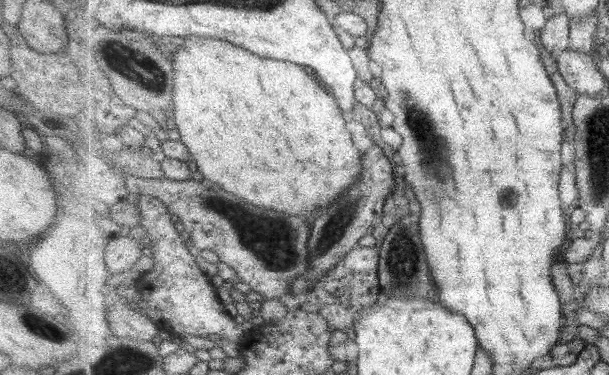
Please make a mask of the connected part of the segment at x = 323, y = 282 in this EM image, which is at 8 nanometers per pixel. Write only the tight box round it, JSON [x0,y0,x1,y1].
[301,246,382,341]

